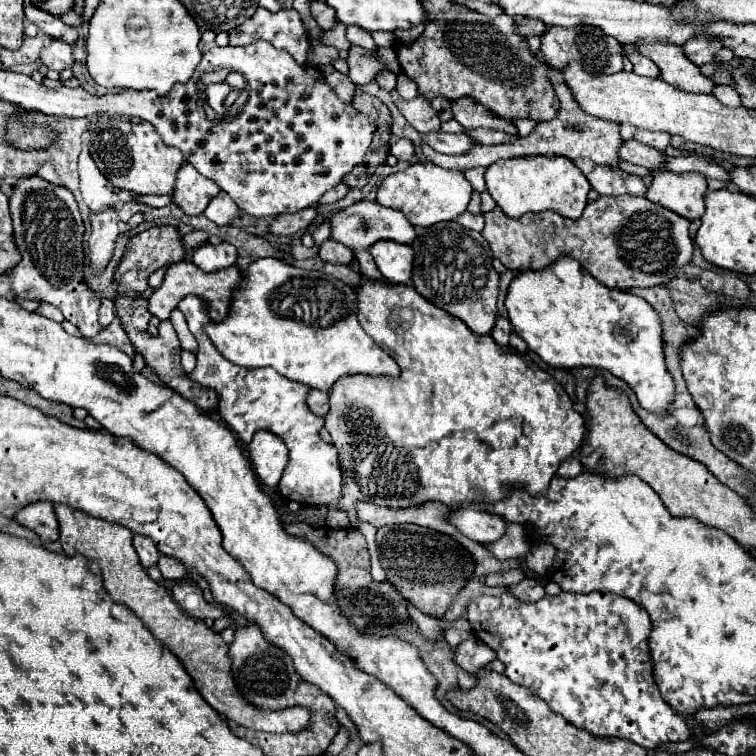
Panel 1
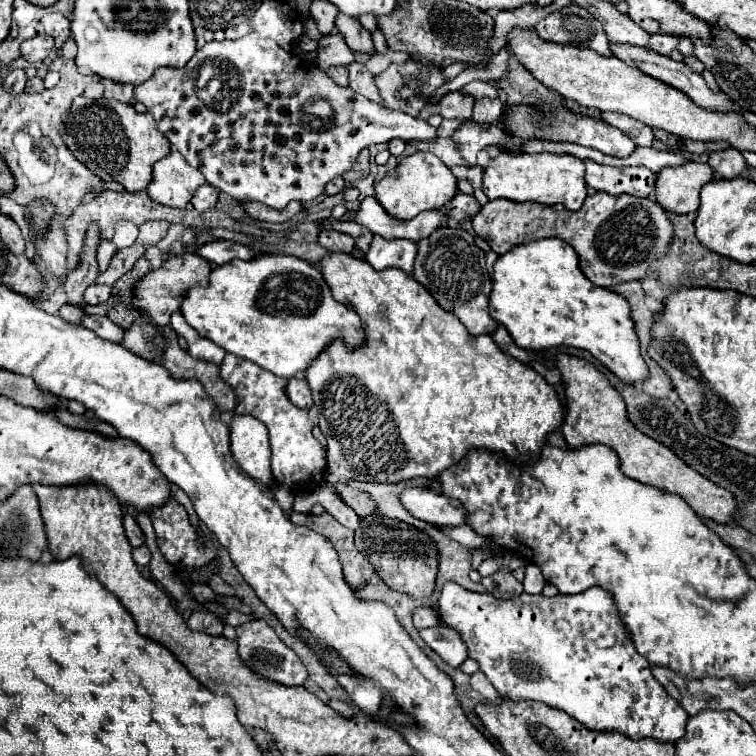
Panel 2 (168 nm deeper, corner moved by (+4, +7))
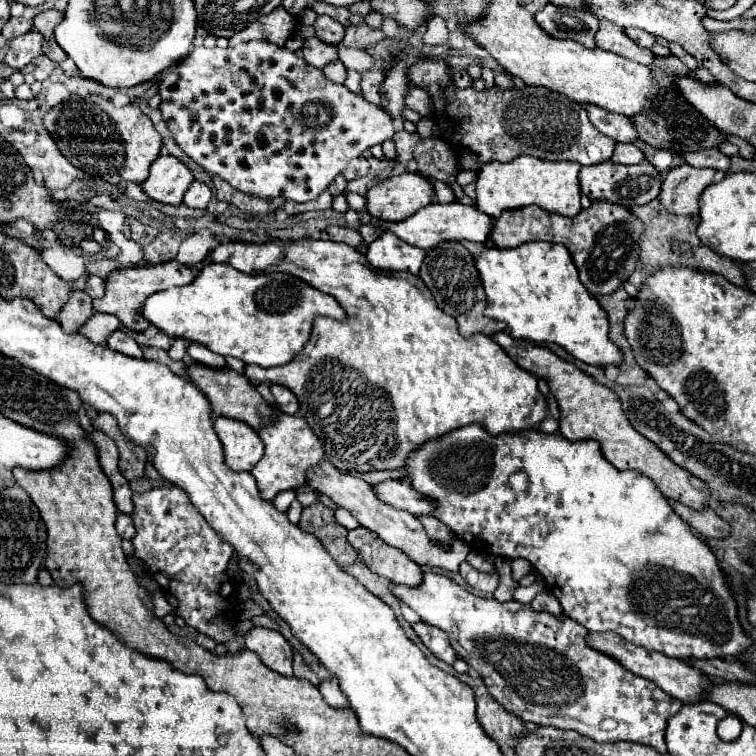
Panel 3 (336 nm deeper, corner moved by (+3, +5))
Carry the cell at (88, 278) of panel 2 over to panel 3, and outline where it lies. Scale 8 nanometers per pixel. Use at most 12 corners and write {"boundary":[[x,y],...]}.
{"boundary":[[73,291],[59,315],[65,333],[77,333],[93,315],[91,297]]}

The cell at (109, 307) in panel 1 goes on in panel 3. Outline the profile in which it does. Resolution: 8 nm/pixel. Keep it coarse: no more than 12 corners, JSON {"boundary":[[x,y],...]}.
{"boundary":[[97,275],[87,277],[85,293],[103,297],[103,279]]}

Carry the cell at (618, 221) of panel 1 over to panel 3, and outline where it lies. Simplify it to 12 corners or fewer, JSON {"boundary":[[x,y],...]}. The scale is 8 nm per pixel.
{"boundary":[[593,201],[575,217],[531,205],[493,219],[491,241],[565,245],[591,295],[627,281],[643,225]]}

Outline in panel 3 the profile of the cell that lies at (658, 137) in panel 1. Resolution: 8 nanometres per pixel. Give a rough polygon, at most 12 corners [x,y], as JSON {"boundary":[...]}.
{"boundary":[[585,105],[589,121],[607,137],[633,143],[635,127],[625,115]]}

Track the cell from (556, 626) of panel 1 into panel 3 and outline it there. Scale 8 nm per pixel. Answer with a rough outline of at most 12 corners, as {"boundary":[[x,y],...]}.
{"boundary":[[423,571],[391,593],[511,715],[667,751],[683,703],[583,625]]}

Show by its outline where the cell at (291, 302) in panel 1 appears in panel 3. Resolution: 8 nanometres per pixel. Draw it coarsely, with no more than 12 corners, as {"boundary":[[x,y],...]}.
{"boundary":[[205,263],[139,307],[169,337],[275,367],[331,295]]}

